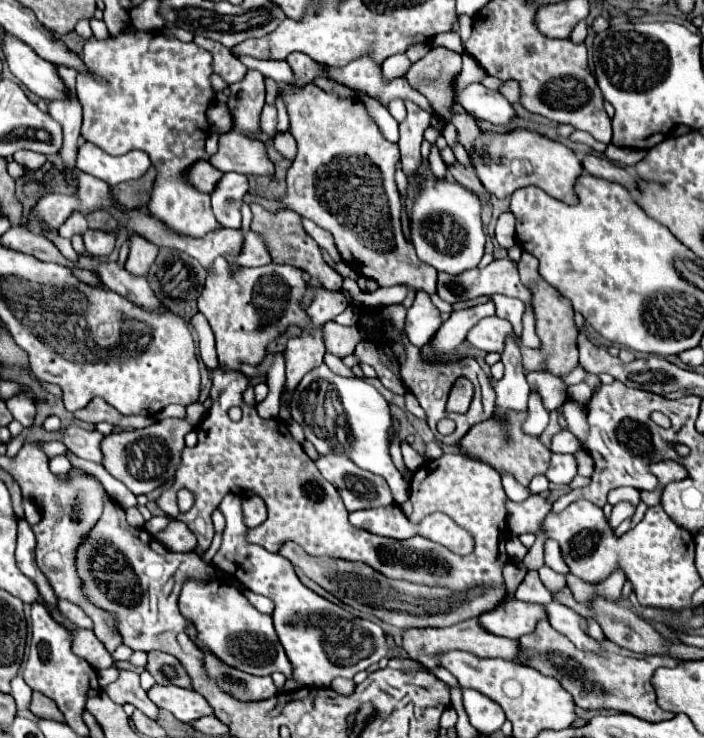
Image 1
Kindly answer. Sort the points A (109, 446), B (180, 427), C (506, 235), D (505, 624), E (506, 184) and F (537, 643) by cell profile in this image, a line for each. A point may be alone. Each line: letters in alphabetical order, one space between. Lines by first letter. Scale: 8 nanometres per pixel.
A B
C
D
E
F

